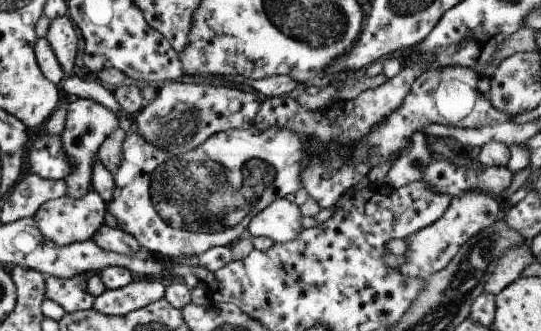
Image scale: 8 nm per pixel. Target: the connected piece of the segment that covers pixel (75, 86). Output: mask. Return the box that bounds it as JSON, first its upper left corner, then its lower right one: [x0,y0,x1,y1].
[57,75,122,117]

